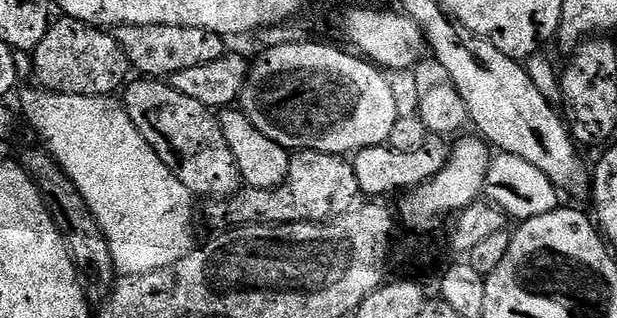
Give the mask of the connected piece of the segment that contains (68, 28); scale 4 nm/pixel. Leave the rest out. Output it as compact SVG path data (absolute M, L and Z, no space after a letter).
M60 17L57 23L55 20L34 52L39 86L45 91L65 95L108 97L116 93L112 91L119 92L129 78L130 55L128 59L127 53L120 48L119 41L112 35L115 34L109 33L103 27L93 27L92 24L77 19Z

